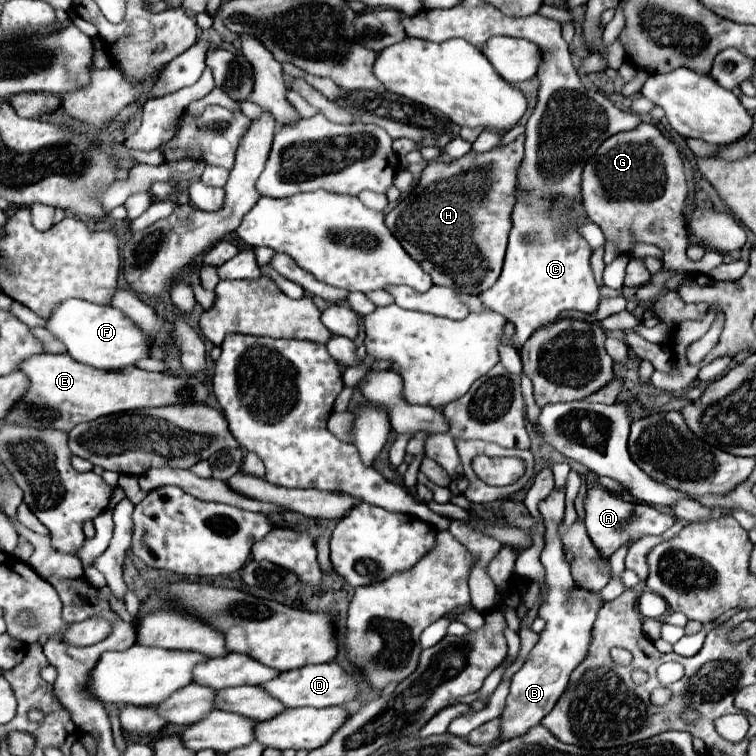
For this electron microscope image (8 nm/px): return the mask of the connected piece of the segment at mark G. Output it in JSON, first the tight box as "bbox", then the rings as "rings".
{"bbox":[582,123,723,275],"rings":[[[642,123],[632,131],[622,131],[606,139],[586,161],[582,171],[582,205],[586,215],[602,227],[608,241],[618,245],[620,255],[628,255],[634,243],[652,243],[664,249],[666,257],[662,263],[668,271],[708,275],[722,263],[723,255],[710,249],[698,261],[688,259],[686,199],[688,183],[680,151],[650,123]]]}

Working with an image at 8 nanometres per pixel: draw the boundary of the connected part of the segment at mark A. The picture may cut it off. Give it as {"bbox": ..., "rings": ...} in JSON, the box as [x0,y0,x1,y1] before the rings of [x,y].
{"bbox":[584,487,676,557],"rings":[[[590,487],[586,491],[584,509],[586,509],[588,535],[604,557],[610,557],[626,541],[638,541],[644,535],[662,535],[676,521],[670,513],[662,513],[646,503],[624,501],[624,499],[620,499],[620,495],[610,495],[610,491],[606,491],[604,487]]]}

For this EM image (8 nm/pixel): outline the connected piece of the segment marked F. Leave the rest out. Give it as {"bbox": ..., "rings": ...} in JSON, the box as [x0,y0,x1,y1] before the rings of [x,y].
{"bbox":[46,299,150,371],"rings":[[[68,299],[60,303],[50,315],[46,329],[66,345],[72,359],[78,359],[80,363],[92,365],[96,369],[118,371],[118,367],[136,367],[140,359],[150,357],[150,339],[146,339],[146,333],[138,329],[138,325],[130,323],[122,311],[108,305],[104,307],[86,303],[82,299]]]}

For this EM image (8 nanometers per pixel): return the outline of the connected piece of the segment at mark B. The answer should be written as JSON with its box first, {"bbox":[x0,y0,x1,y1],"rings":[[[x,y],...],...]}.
{"bbox":[502,491,602,739],"rings":[[[552,491],[546,499],[538,503],[538,511],[546,521],[546,545],[540,555],[542,565],[546,567],[548,597],[540,605],[538,615],[546,621],[546,629],[540,633],[538,645],[530,651],[522,669],[512,677],[510,693],[506,698],[506,709],[502,713],[502,739],[512,739],[524,735],[530,727],[538,725],[546,713],[552,711],[560,695],[566,691],[570,673],[578,663],[588,655],[592,627],[596,615],[602,607],[602,601],[596,593],[578,587],[570,575],[570,565],[564,559],[562,543],[558,539],[558,523],[564,517],[564,491]]]}

